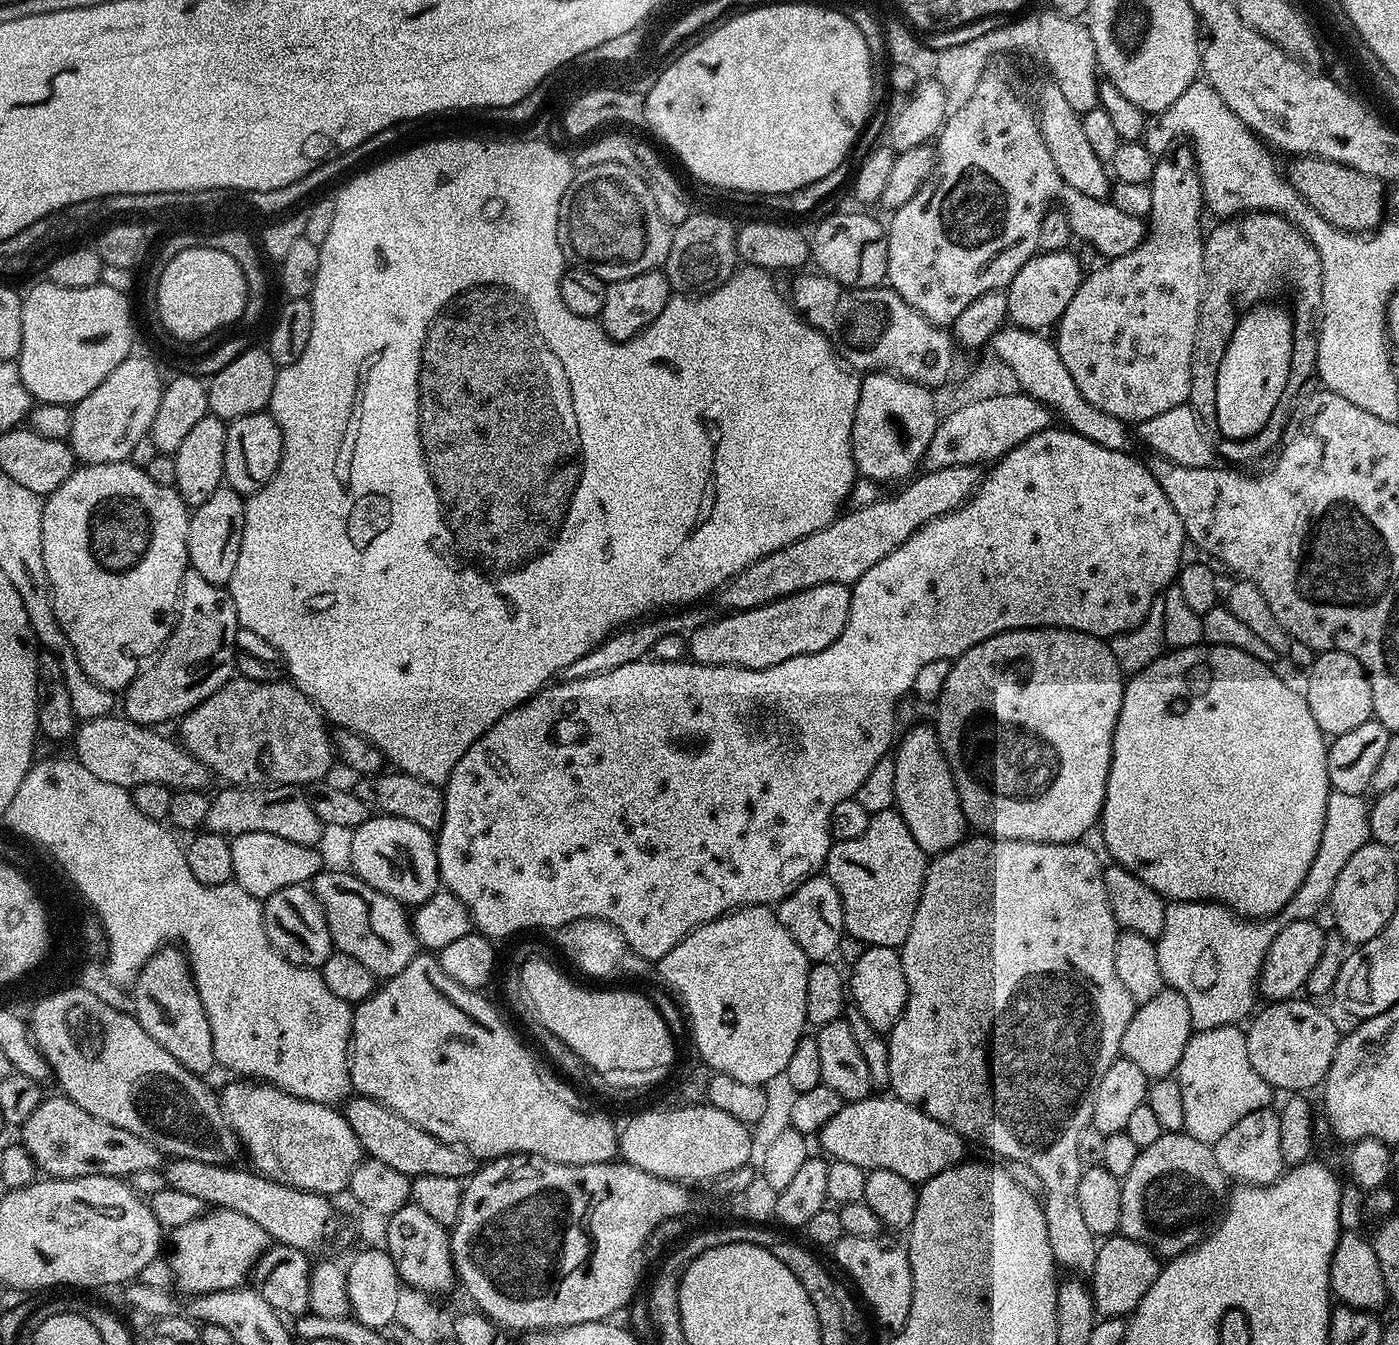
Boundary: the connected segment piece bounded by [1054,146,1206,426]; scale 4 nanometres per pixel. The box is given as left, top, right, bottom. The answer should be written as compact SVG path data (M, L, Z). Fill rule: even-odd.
M1177 147L1171 154L1159 157L1156 161L1156 169L1150 181L1150 187L1154 194L1154 206L1150 217L1150 227L1147 229L1143 242L1130 254L1111 257L1107 262L1104 262L1101 268L1094 269L1089 276L1087 273L1081 279L1074 298L1070 298L1070 306L1066 306L1059 324L1055 325L1054 328L1056 349L1066 366L1066 370L1070 370L1070 378L1074 378L1074 386L1078 386L1082 398L1086 398L1086 402L1090 402L1090 406L1098 406L1098 410L1106 410L1106 414L1114 414L1114 418L1124 421L1129 426L1138 425L1146 418L1155 418L1157 414L1162 414L1166 410L1174 410L1174 406L1179 404L1189 403L1188 395L1190 394L1190 382L1192 381L1192 365L1194 357L1197 355L1196 333L1201 331L1202 328L1200 320L1202 321L1202 309L1204 307L1205 237L1200 236L1200 215L1205 215L1206 205L1200 172L1196 169L1195 155L1191 147L1180 147Z

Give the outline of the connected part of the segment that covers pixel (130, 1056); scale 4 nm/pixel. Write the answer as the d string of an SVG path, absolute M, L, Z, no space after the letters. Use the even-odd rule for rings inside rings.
M71 986L60 992L41 995L35 1001L30 1016L30 1035L40 1053L46 1058L51 1075L60 1083L59 1091L73 1100L86 1114L94 1114L110 1126L130 1130L161 1153L181 1160L197 1160L211 1164L231 1165L236 1155L241 1155L242 1145L236 1131L228 1124L220 1105L220 1097L208 1089L207 1079L186 1070L178 1058L166 1054L136 1020L131 1011L107 1004L88 988Z

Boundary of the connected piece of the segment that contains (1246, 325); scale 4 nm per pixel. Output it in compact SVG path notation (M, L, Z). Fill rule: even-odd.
M1260 304L1257 308L1252 308L1240 321L1236 324L1236 329L1230 332L1228 345L1224 348L1224 355L1218 361L1218 378L1216 385L1218 386L1218 402L1216 403L1216 418L1214 427L1221 433L1219 434L1225 440L1249 440L1250 437L1256 436L1264 428L1269 427L1273 423L1272 415L1276 412L1276 407L1280 404L1280 399L1284 396L1288 384L1292 380L1292 351L1294 350L1294 334L1292 333L1292 313L1287 307L1279 308L1276 304Z

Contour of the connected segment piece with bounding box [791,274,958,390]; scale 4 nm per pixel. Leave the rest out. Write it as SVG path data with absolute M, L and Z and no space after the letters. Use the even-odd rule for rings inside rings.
M815 275L800 276L793 282L791 303L803 319L832 343L849 369L860 374L892 372L931 390L951 378L958 345L947 327L918 314L891 287L847 288L828 276Z

